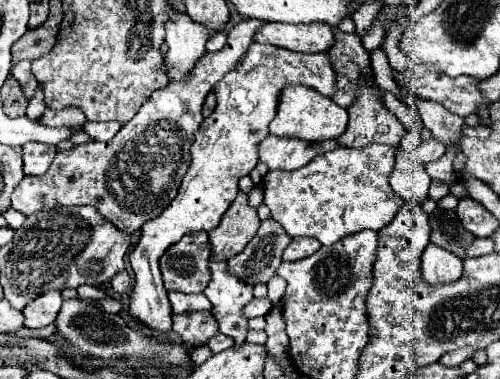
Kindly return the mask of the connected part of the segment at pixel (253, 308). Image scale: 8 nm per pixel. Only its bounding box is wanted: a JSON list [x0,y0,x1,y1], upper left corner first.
[244,298,272,318]

